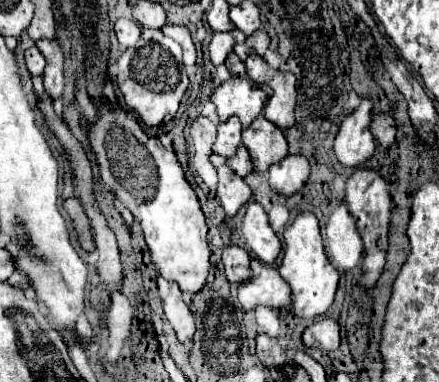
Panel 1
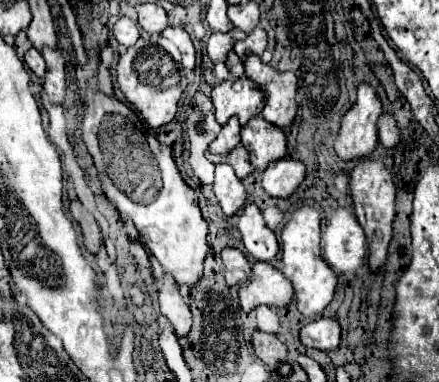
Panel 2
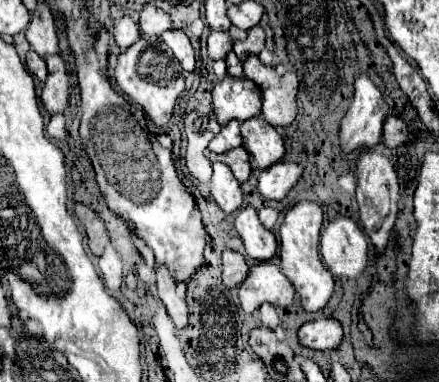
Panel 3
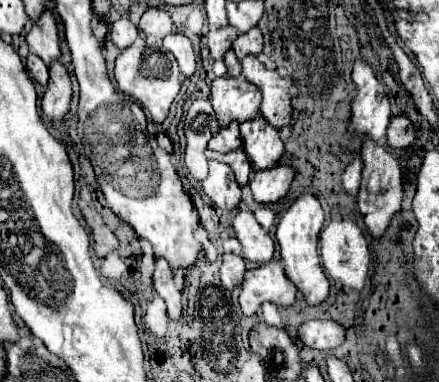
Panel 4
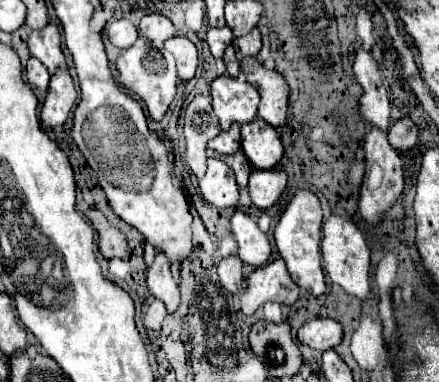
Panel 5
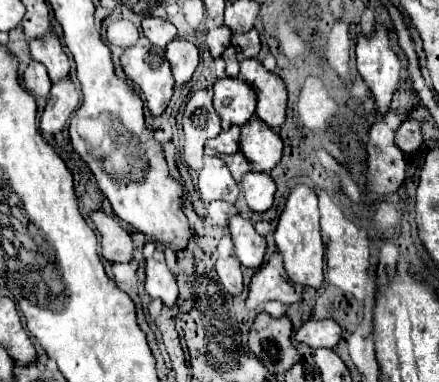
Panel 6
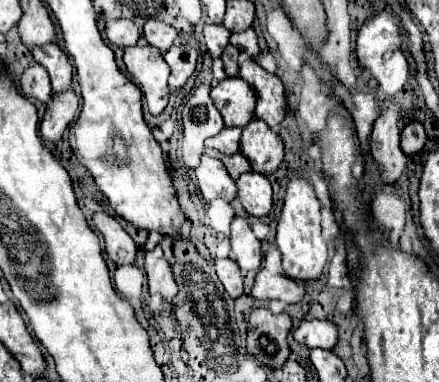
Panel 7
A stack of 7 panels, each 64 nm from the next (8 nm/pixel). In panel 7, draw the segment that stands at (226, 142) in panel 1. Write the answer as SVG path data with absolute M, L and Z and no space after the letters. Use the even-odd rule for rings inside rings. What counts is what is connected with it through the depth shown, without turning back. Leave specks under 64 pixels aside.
M224 128L218 136L206 140L206 148L214 148L222 154L236 154L240 148L240 128Z

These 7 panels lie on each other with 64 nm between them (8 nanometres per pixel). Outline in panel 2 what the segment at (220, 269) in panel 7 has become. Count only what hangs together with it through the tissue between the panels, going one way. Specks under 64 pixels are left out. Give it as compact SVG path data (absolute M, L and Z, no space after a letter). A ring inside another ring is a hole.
M224 248L222 260L226 266L226 282L228 286L240 286L250 276L250 262L238 248Z

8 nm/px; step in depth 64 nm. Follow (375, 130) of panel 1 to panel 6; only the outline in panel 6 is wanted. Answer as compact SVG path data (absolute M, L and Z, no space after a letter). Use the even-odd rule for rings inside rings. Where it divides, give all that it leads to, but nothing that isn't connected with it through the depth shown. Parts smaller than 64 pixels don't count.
M404 120L398 128L396 128L396 146L410 154L416 152L422 144L422 132L420 132L420 124L416 120Z

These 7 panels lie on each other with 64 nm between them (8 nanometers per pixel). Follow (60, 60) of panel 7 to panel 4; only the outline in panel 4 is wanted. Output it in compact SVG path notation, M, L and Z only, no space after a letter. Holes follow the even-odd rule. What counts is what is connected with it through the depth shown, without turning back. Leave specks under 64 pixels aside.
M44 10L40 18L34 22L34 26L26 32L26 42L30 46L30 52L40 56L46 66L50 66L52 60L60 58L60 44L58 44L58 28L54 16Z

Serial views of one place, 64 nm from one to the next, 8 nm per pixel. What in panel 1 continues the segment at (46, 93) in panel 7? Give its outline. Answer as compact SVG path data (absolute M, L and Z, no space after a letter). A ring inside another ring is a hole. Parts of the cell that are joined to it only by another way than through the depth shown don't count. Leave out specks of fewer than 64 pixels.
M32 46L32 48L28 48L28 50L24 52L24 56L26 56L28 72L30 72L32 76L42 76L42 70L44 70L44 56L40 54L40 50L38 50L36 46Z

